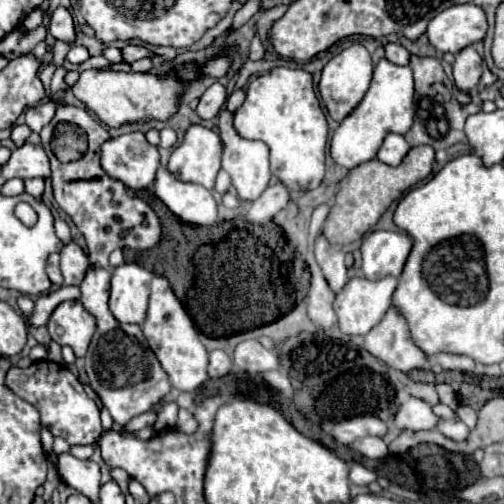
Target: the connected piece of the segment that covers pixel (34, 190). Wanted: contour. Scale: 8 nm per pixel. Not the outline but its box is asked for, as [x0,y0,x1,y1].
[25,178,43,198]

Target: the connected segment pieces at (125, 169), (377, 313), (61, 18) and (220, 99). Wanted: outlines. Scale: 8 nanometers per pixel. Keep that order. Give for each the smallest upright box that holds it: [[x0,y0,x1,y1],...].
[[101,132,159,190],[333,276,397,336],[49,8,77,46],[197,82,228,120]]

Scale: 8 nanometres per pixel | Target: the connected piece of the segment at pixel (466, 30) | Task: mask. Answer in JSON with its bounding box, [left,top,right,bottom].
[427,4,487,54]

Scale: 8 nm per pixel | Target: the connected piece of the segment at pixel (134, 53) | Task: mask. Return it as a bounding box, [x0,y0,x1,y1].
[121,44,151,64]

